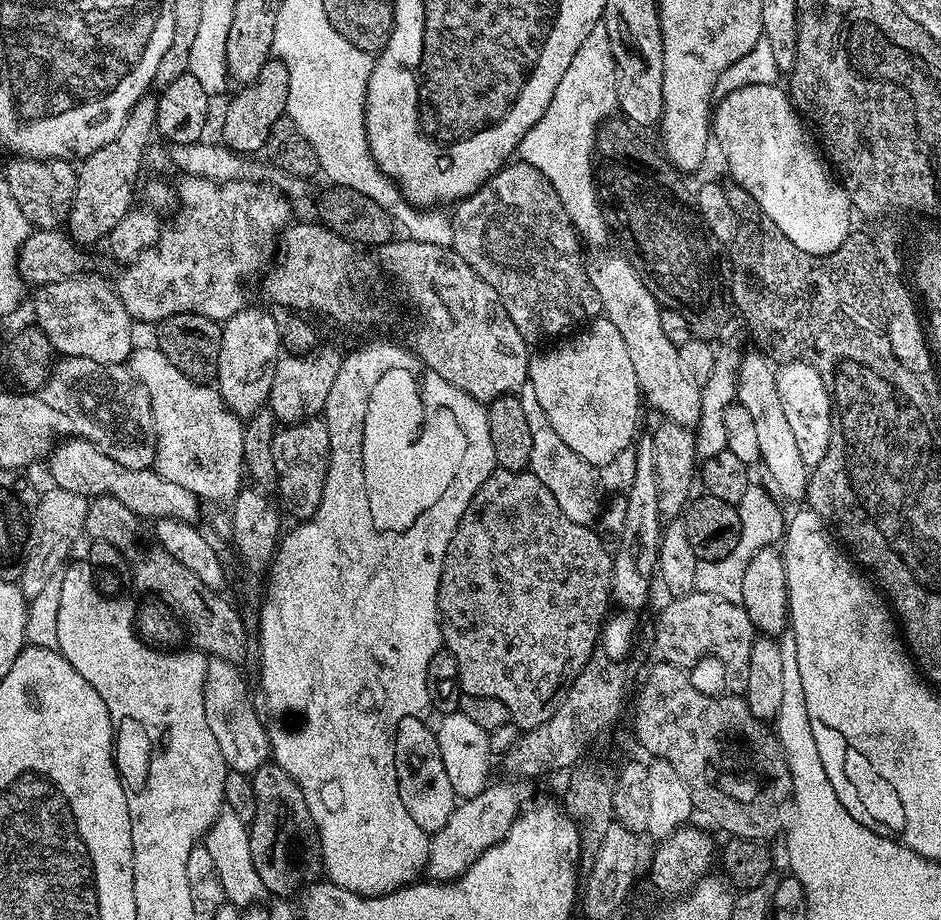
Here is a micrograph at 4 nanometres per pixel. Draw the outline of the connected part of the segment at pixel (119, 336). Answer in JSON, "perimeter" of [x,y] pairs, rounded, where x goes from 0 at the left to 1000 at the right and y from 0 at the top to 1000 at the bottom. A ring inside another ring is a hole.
{"perimeter":[[[82,298],[71,304],[44,309],[37,314],[34,335],[38,338],[37,355],[53,367],[65,388],[96,389],[96,393],[132,396],[140,385],[142,349],[130,333],[122,312],[102,300]]]}

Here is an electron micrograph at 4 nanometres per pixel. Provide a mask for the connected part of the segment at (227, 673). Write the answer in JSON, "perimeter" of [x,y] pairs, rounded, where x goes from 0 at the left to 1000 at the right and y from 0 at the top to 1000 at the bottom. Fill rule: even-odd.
{"perimeter":[[[222,716],[217,742],[217,766],[219,785],[232,807],[232,815],[236,815],[236,824],[242,838],[267,843],[286,829],[289,803],[285,801],[285,792],[277,775],[276,778],[272,775],[271,767],[264,759],[264,743],[255,729],[252,723],[239,717]]]}

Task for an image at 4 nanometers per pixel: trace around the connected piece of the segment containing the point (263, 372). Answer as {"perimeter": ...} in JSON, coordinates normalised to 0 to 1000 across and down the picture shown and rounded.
{"perimeter":[[[268,333],[237,349],[234,359],[236,376],[232,385],[232,402],[227,417],[238,435],[239,445],[245,448],[248,453],[268,452],[276,442],[282,442],[287,420],[291,415],[293,395],[300,386],[299,355],[296,347],[293,349],[287,340]]]}

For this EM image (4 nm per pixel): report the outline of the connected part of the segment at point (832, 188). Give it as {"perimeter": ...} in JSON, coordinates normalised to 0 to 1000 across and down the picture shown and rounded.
{"perimeter":[[[794,91],[766,103],[755,139],[774,177],[778,190],[775,192],[803,216],[806,224],[848,272],[877,278],[899,263],[908,248],[905,218],[869,164],[834,97],[832,100],[825,91]]]}

